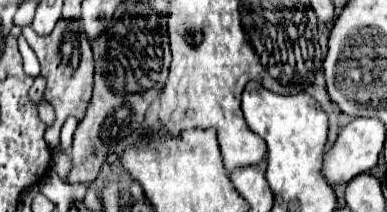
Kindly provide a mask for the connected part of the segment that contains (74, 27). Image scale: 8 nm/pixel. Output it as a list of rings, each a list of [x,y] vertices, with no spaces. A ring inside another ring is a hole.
[[[58,20],[56,28],[52,34],[46,38],[39,36],[31,26],[22,28],[22,34],[32,50],[36,52],[40,66],[42,66],[42,76],[48,80],[44,96],[56,110],[56,120],[54,124],[45,131],[44,138],[50,148],[60,146],[60,130],[62,124],[66,122],[68,116],[74,116],[76,120],[82,120],[88,108],[88,102],[92,98],[92,82],[94,82],[94,58],[92,58],[92,48],[90,42],[82,30],[82,26],[74,20]]]

